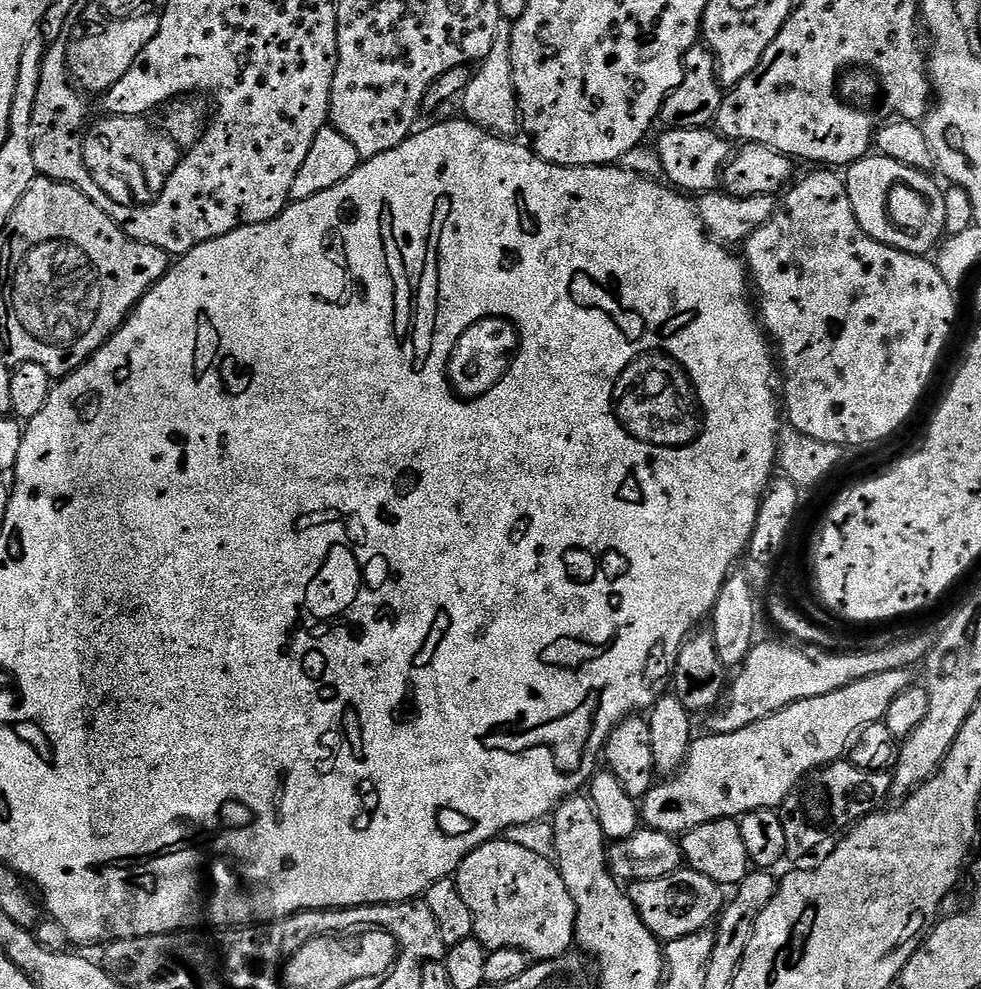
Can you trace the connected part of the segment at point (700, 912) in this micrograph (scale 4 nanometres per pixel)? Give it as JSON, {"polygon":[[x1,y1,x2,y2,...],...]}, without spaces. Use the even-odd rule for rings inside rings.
{"polygon":[[682,867,666,878,633,880,626,888,630,902,638,910,642,922,661,942,686,938,695,932,705,931,708,923,721,915,726,904,721,885,716,884,706,874,698,874,690,867]]}

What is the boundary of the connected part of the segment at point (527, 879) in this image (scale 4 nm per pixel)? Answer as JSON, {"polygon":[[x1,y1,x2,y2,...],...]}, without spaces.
{"polygon":[[505,838,487,840,460,863,460,871,454,879,458,894,462,894,462,899,466,901,466,907,474,918,473,937,482,942,484,948,513,948,539,962,565,956,573,947,576,939,574,898,570,898,570,890,566,890,566,882,562,882,560,869,551,859,539,857,533,851]]}

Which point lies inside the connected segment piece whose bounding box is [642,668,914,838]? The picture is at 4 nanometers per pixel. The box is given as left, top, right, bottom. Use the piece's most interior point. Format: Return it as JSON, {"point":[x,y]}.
{"point":[725,776]}

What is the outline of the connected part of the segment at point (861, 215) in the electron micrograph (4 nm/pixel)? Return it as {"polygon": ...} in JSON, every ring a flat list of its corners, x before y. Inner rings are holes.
{"polygon":[[869,154,847,165,850,206,854,206,862,230,866,230,870,238,903,252,931,253,945,235,946,206,942,188,930,177,928,172,919,172,879,154]]}

